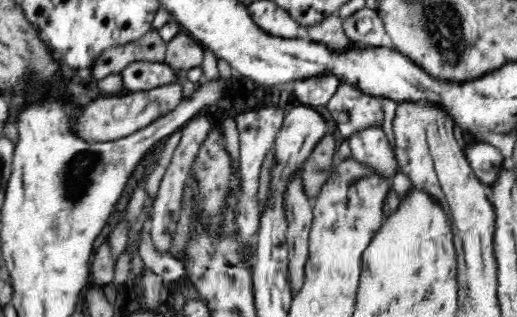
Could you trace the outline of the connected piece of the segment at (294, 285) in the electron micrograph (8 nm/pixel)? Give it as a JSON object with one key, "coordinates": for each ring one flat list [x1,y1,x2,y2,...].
{"coordinates":[[298,172,297,176,294,176,294,180,288,184,288,188,286,188,286,194,284,194,284,201,286,201,286,217,288,220,288,230,286,230,286,238,287,238,287,246,289,248,288,255,288,264,287,264,287,277,289,282,289,289,291,295,294,297,298,295,299,290,302,290,302,286,304,286,304,268,306,266,306,262,309,258,309,234,311,231,311,227,313,224,313,207,312,207,312,199,309,196,306,196,304,192,303,186,301,185,301,180,299,179]]}

